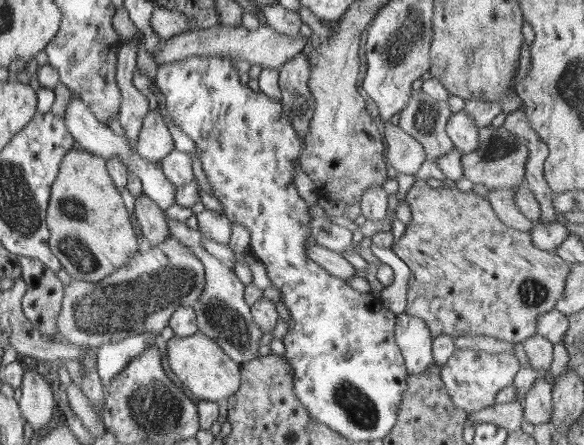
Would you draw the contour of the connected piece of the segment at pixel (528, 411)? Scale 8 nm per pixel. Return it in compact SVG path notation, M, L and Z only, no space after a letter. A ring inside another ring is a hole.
M535 379L523 398L523 420L532 425L548 422L551 403L551 385L546 380Z

